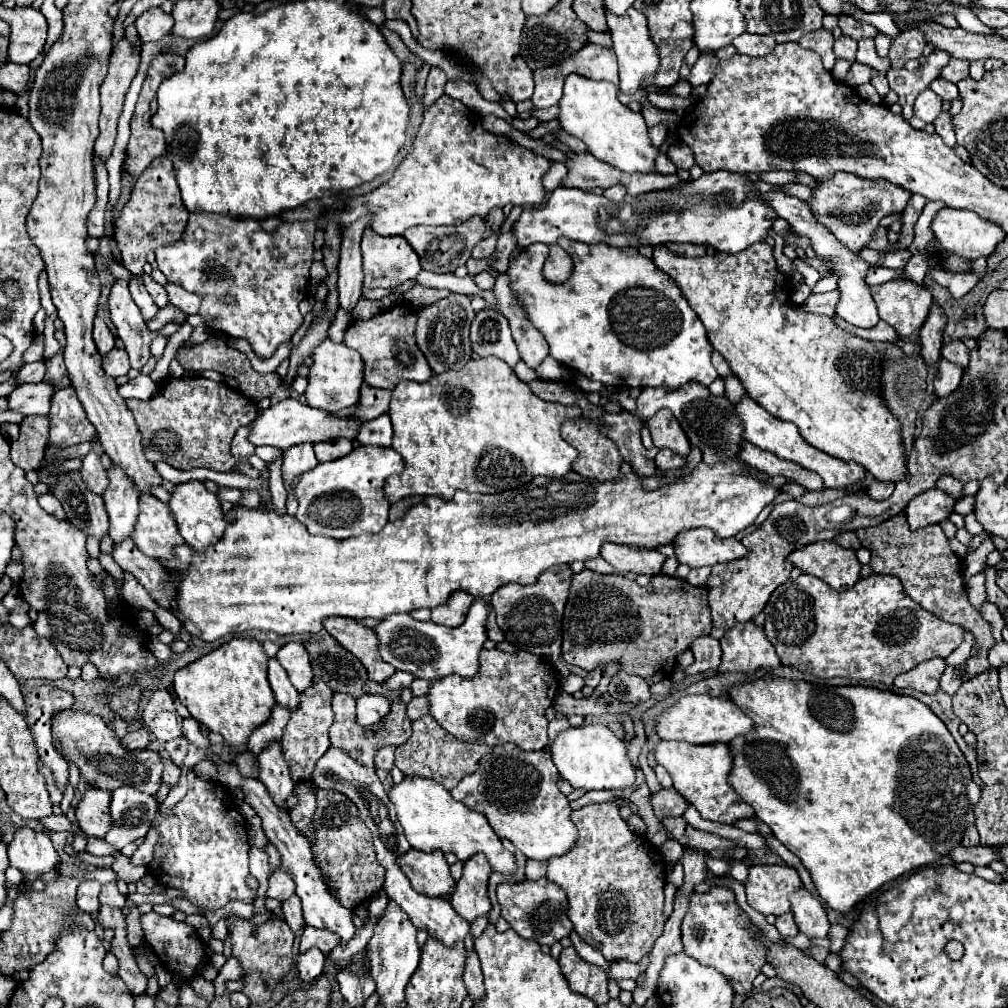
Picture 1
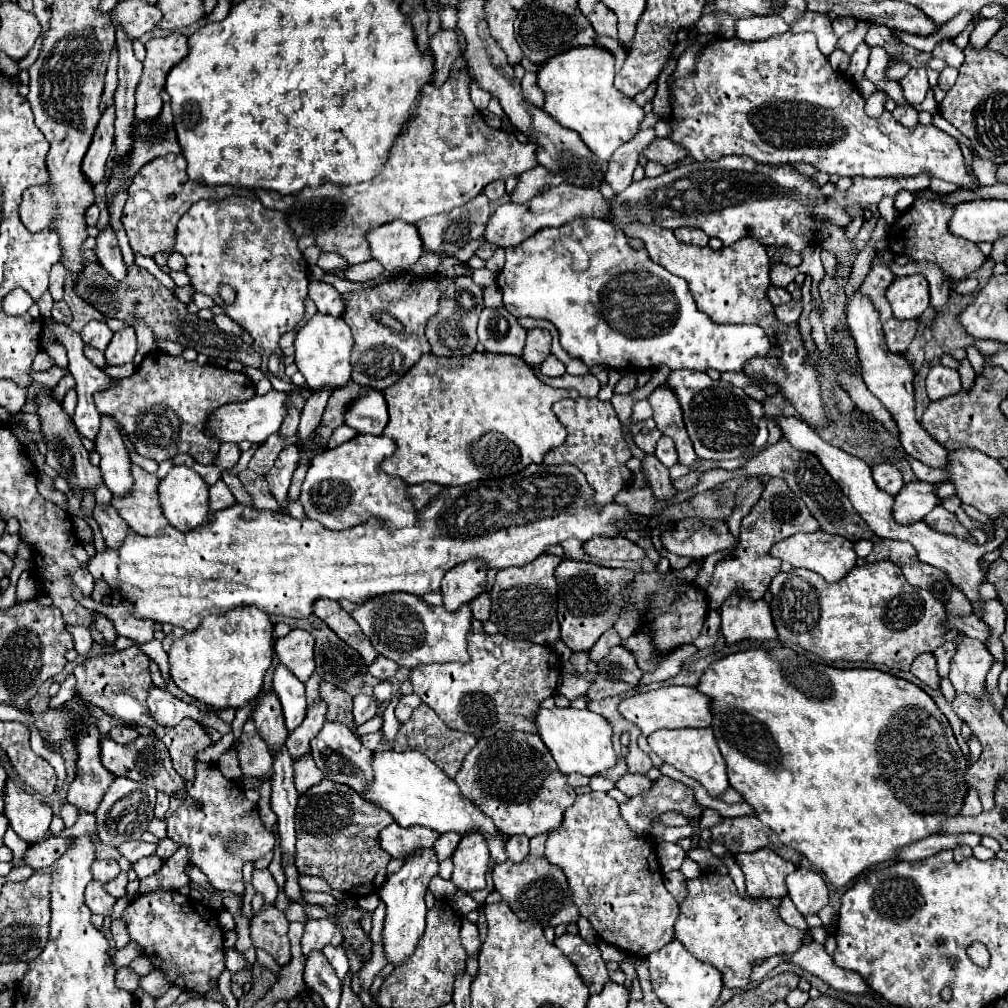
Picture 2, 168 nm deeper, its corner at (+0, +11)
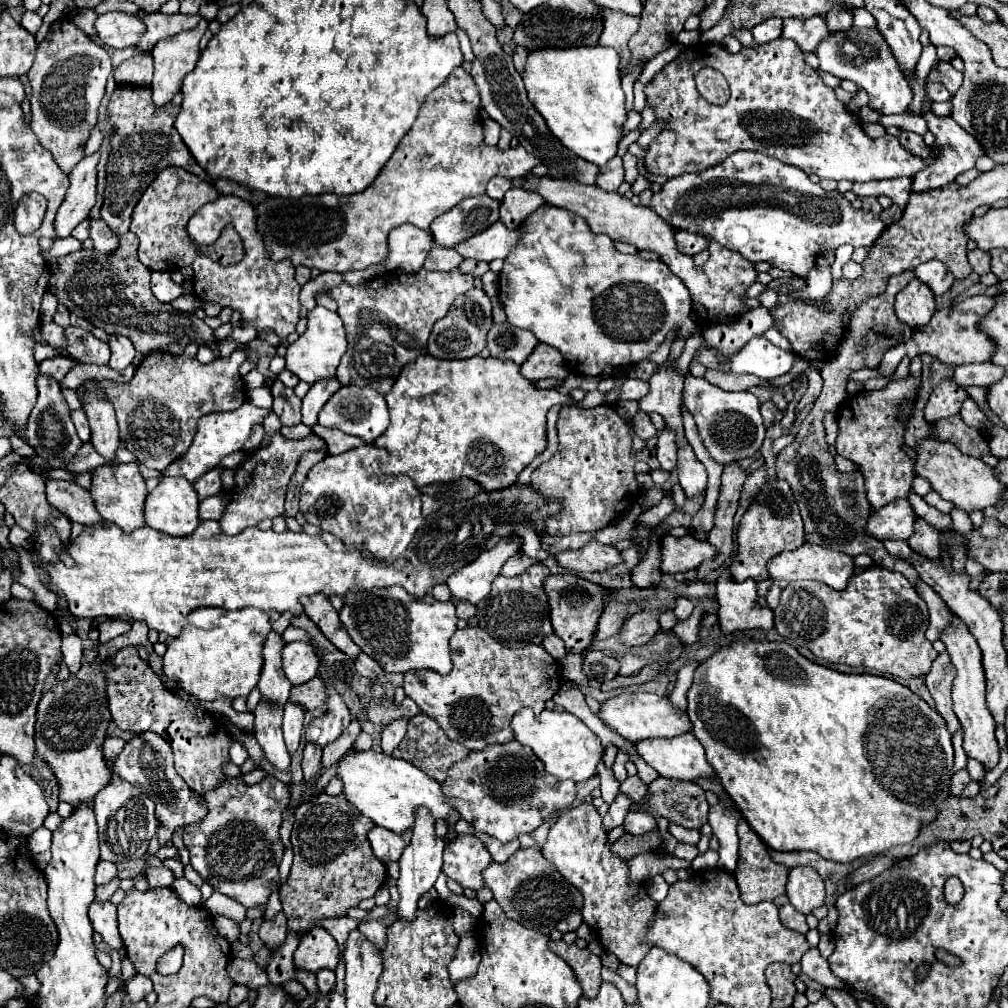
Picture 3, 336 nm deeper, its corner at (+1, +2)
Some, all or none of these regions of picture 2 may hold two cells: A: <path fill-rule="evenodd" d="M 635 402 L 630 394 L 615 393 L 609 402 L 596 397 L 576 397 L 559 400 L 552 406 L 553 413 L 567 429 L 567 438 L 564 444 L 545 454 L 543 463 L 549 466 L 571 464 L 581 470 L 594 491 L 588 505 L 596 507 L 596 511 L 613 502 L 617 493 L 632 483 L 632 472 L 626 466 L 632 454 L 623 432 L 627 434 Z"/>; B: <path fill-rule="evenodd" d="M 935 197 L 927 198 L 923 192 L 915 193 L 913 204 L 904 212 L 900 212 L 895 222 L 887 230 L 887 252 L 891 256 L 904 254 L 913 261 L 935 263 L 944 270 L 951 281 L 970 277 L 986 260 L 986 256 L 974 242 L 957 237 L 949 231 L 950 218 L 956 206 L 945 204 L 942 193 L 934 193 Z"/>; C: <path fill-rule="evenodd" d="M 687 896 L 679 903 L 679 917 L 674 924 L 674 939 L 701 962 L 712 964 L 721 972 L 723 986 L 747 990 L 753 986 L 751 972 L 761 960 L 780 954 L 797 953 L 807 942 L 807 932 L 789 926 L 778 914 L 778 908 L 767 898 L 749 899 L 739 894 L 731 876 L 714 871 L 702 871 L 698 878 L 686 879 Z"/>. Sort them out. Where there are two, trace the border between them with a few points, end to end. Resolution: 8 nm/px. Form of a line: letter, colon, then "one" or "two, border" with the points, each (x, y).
A: two, border (610, 400), (616, 416), (623, 431)
B: one
C: one

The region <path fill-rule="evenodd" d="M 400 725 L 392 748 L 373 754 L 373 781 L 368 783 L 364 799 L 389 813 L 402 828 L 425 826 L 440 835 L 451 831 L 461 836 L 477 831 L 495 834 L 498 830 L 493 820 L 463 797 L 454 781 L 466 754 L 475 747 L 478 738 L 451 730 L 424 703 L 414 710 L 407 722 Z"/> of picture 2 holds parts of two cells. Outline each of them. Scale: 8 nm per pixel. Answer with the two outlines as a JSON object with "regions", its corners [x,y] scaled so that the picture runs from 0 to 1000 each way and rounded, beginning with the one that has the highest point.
{"regions":[[[[418,697],[418,699],[411,704],[404,716],[397,719],[396,726],[394,726],[394,730],[392,730],[388,738],[388,743],[392,744],[392,746],[405,746],[406,744],[418,746],[418,748],[426,752],[428,756],[434,758],[441,769],[448,773],[450,773],[453,765],[457,762],[462,748],[466,746],[471,741],[471,737],[474,736],[474,732],[471,732],[471,730],[467,728],[447,724],[447,722],[442,720],[441,716],[436,712],[436,709],[421,697]]],[[[371,746],[368,755],[370,775],[364,779],[364,796],[374,799],[386,807],[399,821],[422,819],[435,827],[451,824],[457,829],[476,824],[491,827],[494,823],[489,813],[477,806],[465,793],[458,790],[450,773],[423,752],[418,746]]]]}

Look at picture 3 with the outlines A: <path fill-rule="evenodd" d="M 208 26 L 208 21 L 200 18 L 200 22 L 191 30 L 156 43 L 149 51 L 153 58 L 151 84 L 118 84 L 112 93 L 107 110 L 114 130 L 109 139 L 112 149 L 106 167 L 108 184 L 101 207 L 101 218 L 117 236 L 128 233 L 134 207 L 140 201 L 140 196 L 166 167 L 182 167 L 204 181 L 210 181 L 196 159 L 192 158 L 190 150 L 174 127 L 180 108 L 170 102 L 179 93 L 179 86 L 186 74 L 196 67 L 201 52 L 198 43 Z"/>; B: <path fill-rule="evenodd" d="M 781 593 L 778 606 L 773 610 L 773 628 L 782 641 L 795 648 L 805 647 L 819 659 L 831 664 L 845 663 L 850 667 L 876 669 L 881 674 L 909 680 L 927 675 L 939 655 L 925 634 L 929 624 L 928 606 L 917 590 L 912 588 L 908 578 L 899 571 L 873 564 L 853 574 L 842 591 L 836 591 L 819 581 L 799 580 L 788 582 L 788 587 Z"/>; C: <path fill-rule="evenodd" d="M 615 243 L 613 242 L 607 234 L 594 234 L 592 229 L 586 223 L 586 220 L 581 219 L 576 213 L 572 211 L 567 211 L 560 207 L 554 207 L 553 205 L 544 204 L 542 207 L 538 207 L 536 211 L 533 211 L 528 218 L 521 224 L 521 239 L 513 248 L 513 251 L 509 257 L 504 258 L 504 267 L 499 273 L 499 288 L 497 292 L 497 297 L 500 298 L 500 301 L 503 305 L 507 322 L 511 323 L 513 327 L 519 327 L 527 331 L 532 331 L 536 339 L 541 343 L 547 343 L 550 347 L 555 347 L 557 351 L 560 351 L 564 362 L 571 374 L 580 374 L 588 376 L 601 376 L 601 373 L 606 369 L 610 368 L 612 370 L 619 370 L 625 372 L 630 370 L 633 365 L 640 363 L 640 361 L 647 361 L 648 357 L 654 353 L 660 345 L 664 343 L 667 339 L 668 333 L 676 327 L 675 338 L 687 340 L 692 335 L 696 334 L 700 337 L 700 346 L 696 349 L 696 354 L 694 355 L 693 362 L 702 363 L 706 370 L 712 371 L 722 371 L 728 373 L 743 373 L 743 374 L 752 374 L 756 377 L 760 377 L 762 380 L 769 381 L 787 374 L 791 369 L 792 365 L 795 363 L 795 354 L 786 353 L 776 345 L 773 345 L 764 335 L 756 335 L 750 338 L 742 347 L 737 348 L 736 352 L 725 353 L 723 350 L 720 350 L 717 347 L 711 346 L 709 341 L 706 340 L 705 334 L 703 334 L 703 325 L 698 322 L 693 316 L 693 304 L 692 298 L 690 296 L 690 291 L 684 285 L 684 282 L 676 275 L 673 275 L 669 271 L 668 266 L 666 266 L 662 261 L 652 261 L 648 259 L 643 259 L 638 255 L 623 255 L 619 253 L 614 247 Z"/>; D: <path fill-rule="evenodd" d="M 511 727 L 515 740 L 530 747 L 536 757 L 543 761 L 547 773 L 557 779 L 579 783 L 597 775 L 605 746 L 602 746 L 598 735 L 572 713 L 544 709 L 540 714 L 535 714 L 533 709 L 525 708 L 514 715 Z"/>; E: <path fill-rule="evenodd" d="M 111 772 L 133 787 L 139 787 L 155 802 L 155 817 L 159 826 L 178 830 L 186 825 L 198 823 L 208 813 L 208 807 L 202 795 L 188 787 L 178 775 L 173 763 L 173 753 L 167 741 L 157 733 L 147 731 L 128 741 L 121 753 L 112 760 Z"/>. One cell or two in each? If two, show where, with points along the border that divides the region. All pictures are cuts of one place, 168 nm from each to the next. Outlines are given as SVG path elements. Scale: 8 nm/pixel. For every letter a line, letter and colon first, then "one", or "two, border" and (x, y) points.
A: two, border (148, 85), (151, 101), (154, 105), (158, 108), (169, 102)
B: one
C: one
D: one
E: one

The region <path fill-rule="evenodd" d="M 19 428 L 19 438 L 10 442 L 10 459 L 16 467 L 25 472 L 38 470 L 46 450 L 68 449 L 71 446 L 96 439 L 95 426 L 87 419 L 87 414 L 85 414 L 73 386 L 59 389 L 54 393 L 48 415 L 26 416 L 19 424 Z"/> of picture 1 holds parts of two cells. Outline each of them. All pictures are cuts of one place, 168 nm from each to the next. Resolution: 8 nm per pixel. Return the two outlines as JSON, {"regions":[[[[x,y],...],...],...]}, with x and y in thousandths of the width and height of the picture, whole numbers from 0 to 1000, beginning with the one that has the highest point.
{"regions":[[[[72,383],[54,390],[48,410],[49,428],[44,446],[67,445],[95,436],[94,423],[86,416]]],[[[48,412],[26,413],[19,425],[19,435],[10,438],[11,458],[25,468],[38,466],[47,440]]]]}

